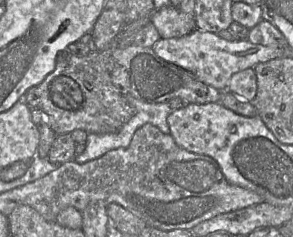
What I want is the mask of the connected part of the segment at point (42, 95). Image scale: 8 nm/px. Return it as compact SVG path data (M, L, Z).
M150 17L126 22L104 51L92 50L88 55L76 56L66 50L57 56L55 69L38 85L31 87L23 96L30 108L40 110L50 127L57 134L70 134L74 130L87 133L107 134L118 132L136 113L125 96L113 85L105 68L105 60L117 49L134 44L137 33L150 23Z

